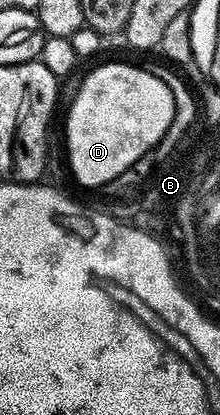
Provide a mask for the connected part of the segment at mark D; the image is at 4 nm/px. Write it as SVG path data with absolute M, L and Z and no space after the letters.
M116 61L113 65L100 65L84 82L80 85L80 90L76 93L76 98L72 101L72 106L68 109L68 161L72 164L72 173L76 176L77 186L80 187L99 187L116 181L124 172L128 171L133 163L142 159L142 155L146 155L152 150L162 139L162 135L166 135L166 131L170 127L170 123L174 119L175 111L178 108L178 99L170 91L170 87L156 78L147 68L139 69L136 65L123 65L122 62Z

